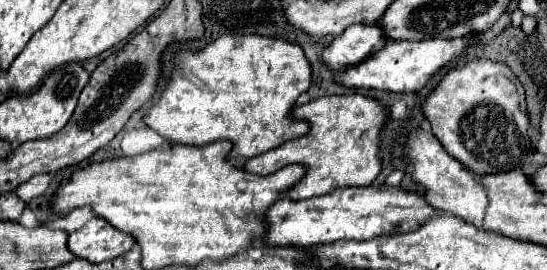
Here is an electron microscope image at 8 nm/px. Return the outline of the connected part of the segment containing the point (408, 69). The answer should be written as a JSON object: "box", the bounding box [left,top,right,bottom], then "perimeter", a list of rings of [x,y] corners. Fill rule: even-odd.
{"box":[337,39,469,93],"perimeter":[[[427,39],[427,41],[387,41],[383,51],[377,55],[367,57],[365,61],[351,65],[345,69],[337,83],[349,89],[377,89],[377,91],[393,91],[393,93],[407,93],[419,91],[441,67],[451,61],[463,59],[463,49],[469,45],[469,39]]]}

